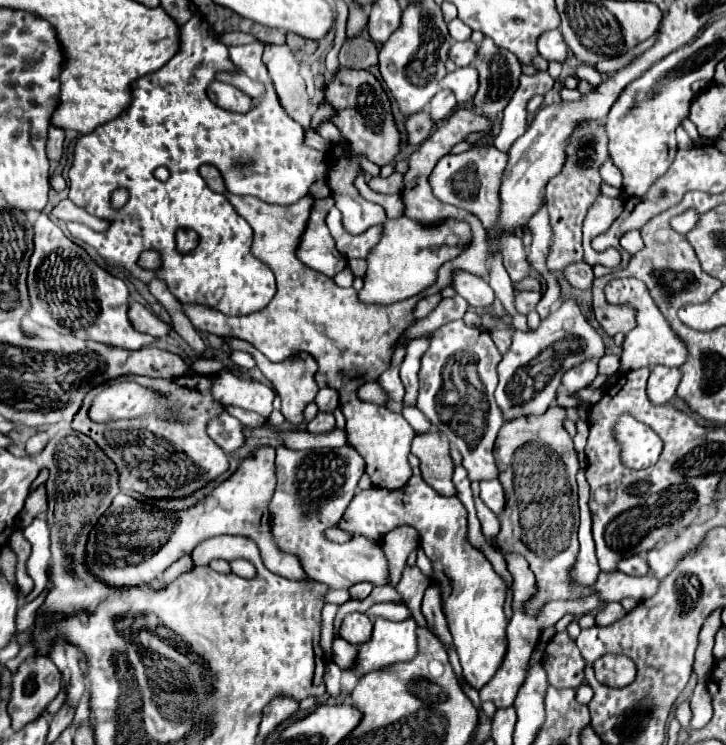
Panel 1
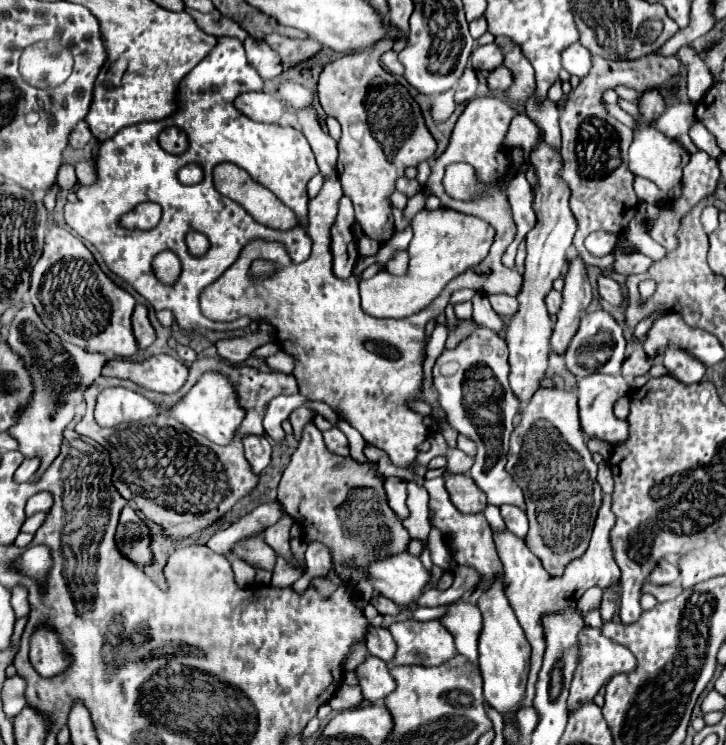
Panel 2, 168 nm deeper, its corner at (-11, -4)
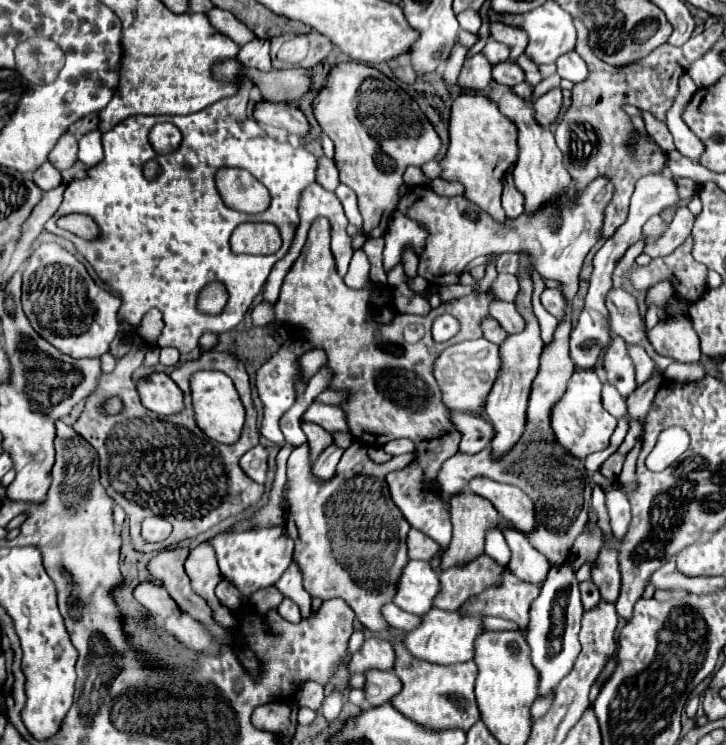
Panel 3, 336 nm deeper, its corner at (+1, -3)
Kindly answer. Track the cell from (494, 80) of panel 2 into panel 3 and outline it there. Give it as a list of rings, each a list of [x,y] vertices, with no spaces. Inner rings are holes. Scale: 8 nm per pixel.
[[[504,61],[504,63],[498,63],[494,65],[494,71],[492,71],[492,79],[502,83],[502,85],[518,85],[524,81],[524,71],[522,67],[516,63],[516,61]]]

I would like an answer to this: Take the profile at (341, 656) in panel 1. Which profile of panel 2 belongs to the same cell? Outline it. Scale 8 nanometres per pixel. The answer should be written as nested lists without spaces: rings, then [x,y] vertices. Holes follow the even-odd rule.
[[[366,656],[362,664],[354,670],[358,676],[358,684],[362,688],[362,694],[366,700],[376,702],[386,698],[394,690],[394,678],[388,672],[388,666],[384,660],[376,656]]]

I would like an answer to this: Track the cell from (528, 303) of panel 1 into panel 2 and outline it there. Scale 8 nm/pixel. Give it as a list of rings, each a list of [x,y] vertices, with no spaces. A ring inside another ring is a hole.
[[[552,290],[548,296],[546,296],[546,308],[548,308],[548,314],[554,316],[558,310],[560,310],[560,304],[562,304],[562,294]]]

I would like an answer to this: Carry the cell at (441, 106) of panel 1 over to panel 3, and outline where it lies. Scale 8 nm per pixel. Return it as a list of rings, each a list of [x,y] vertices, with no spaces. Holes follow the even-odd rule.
[[[478,53],[464,63],[458,83],[476,91],[486,91],[490,79],[492,79],[492,63],[482,53]]]

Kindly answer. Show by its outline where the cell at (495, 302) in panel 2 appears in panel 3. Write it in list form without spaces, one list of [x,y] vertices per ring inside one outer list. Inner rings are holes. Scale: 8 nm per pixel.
[[[494,301],[490,305],[490,315],[508,331],[508,333],[520,333],[524,331],[526,323],[524,317],[518,313],[514,303],[506,303],[506,301]]]

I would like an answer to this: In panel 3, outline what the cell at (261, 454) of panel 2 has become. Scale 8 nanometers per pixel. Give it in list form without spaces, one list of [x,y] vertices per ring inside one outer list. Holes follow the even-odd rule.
[[[262,445],[250,449],[246,455],[242,455],[240,467],[244,469],[244,473],[250,479],[264,485],[266,483],[266,473],[268,473],[268,453],[266,453],[266,449]]]

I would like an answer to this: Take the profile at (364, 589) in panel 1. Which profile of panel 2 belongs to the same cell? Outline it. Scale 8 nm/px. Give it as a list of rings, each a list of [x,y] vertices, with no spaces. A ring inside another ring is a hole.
[[[374,594],[372,600],[370,600],[370,604],[372,604],[380,614],[396,614],[396,612],[398,612],[398,606],[396,606],[392,600],[388,600],[388,598],[380,596],[380,594]]]

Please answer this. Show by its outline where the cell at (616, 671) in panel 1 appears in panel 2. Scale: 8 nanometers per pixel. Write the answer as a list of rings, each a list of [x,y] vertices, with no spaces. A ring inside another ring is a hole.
[[[584,628],[578,636],[580,644],[580,662],[574,672],[574,680],[570,686],[570,696],[568,696],[568,710],[576,708],[584,700],[592,700],[596,692],[616,674],[632,674],[636,670],[636,658],[632,652],[600,634],[600,628]]]

